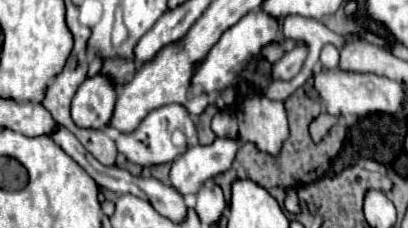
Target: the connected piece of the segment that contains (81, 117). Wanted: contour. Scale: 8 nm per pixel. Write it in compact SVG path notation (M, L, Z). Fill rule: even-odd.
M97 72L85 78L71 102L71 118L81 128L103 130L109 124L117 100L117 84L111 76Z

